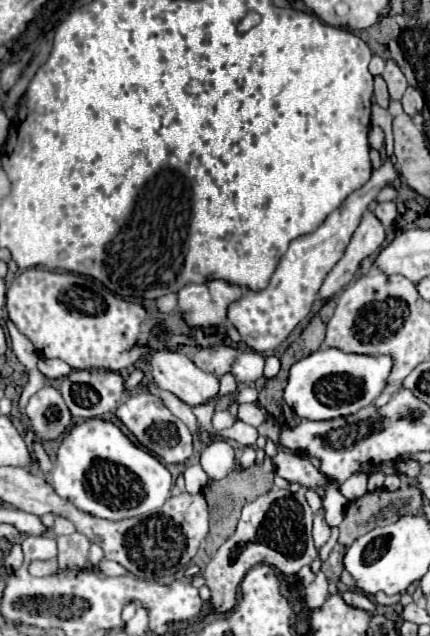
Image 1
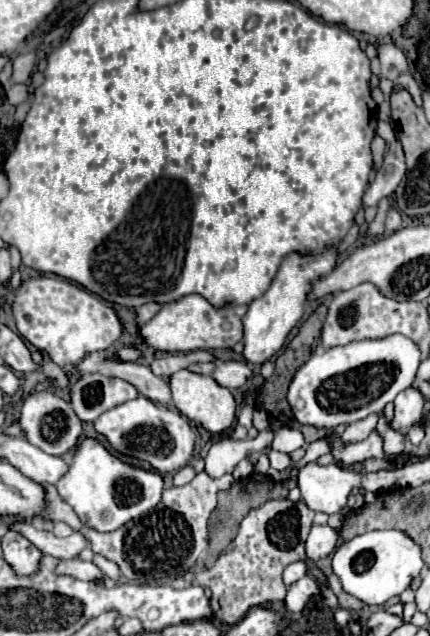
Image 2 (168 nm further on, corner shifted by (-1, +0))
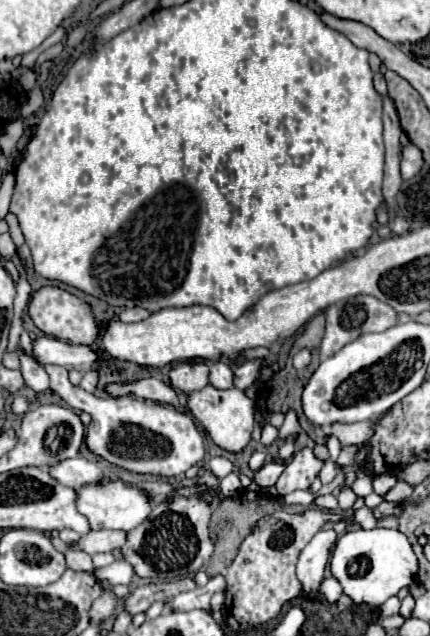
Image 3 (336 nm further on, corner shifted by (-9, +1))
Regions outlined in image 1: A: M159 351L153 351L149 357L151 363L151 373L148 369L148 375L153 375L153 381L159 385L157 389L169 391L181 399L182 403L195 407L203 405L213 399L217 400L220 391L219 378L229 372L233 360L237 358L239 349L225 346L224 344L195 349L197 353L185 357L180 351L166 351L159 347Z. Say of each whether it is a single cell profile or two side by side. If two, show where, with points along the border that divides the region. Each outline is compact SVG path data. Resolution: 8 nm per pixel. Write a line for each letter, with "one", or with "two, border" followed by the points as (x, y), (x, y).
A: two, border (191, 356), (191, 359), (200, 368), (211, 372), (218, 378)

